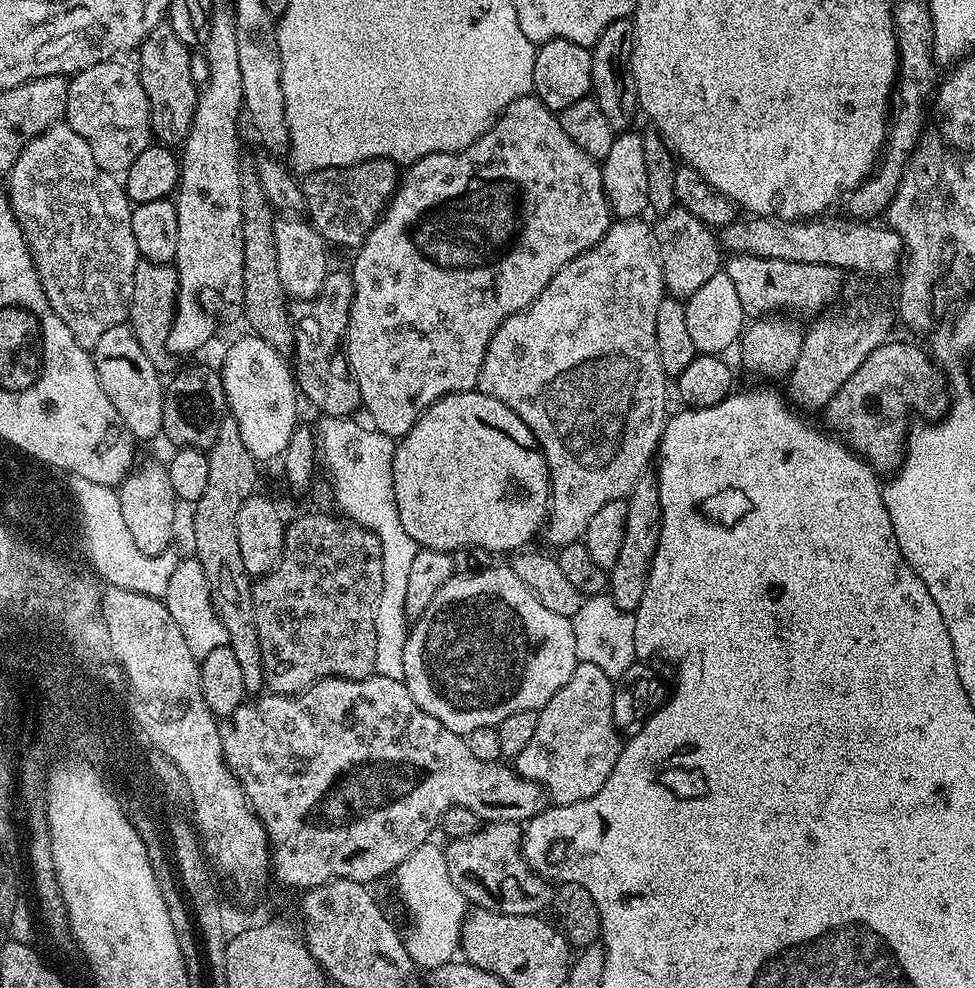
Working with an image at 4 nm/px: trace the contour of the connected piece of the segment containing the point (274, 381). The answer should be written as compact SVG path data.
M247 334L240 336L224 352L224 365L219 365L218 371L222 378L224 393L228 399L228 412L238 422L238 431L242 433L242 443L246 450L257 462L264 460L279 461L283 457L286 446L290 442L290 434L296 429L296 400L298 389L293 369L283 360L281 353L274 346L270 346L258 335Z

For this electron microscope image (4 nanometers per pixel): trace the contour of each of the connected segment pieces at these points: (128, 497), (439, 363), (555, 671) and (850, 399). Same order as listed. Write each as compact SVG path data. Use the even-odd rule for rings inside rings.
M142 460L128 479L118 485L122 519L126 522L126 530L130 538L134 538L134 546L138 546L142 554L157 556L159 552L169 551L171 544L168 543L176 532L178 501L174 494L174 486L170 486L167 467L161 461L159 464L156 460Z
M535 94L510 102L510 106L506 106L506 110L497 118L490 131L482 134L482 138L478 138L461 152L435 152L407 165L399 177L395 194L368 237L355 249L353 256L356 257L350 265L354 298L348 311L348 371L358 386L360 403L363 411L368 411L367 419L371 427L393 438L405 436L414 426L414 422L418 422L418 418L434 402L455 392L473 391L480 382L480 371L488 343L500 323L506 317L530 307L534 298L538 298L538 294L546 290L550 278L554 278L554 274L558 274L558 270L562 270L566 262L578 258L578 254L595 246L612 223L614 217L602 186L600 164L578 150L574 142L570 142L570 134L562 130L559 115L549 110Z
M484 566L479 571L452 575L442 586L442 590L434 594L434 599L426 606L424 613L415 617L414 623L408 629L406 646L402 654L403 682L416 705L426 714L430 714L430 718L438 718L438 722L442 722L446 730L457 732L463 737L467 737L470 730L479 730L482 726L495 728L502 722L502 718L518 714L518 710L539 713L540 709L546 706L546 702L550 702L550 698L554 698L554 694L558 694L558 690L562 690L566 682L570 682L570 674L574 674L578 663L571 619L562 614L554 614L554 610L546 610L546 606L542 606L542 602L538 602L538 598L528 589L526 582L522 582L522 578L514 574L511 566L492 567Z
M885 342L882 346L878 346L878 350L874 350L862 362L862 366L858 366L858 370L850 374L848 381L836 391L834 398L830 398L830 402L822 409L825 420L823 423L880 474L895 473L900 467L901 460L904 459L906 433L910 427L908 415L911 412L917 412L920 418L936 422L947 412L950 403L950 388L946 383L946 376L945 380L943 376L945 373L937 367L933 357L927 351L924 353L912 344L892 343Z

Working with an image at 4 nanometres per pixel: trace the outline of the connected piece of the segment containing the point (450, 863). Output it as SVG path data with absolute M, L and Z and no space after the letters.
M511 820L485 823L466 838L448 840L443 845L450 882L458 886L469 905L494 910L498 914L534 916L543 913L552 900L549 881L524 861L522 828Z

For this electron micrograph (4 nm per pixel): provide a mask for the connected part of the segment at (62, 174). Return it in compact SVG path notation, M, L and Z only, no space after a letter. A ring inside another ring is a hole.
M66 122L52 124L41 136L32 139L13 162L7 180L12 213L24 232L28 252L54 314L70 326L70 334L74 334L83 348L95 348L98 338L102 338L110 326L127 321L134 270L142 259L138 246L134 246L134 230L130 230L134 205L124 191L123 183L94 162L90 146L86 146L84 139L74 134Z

